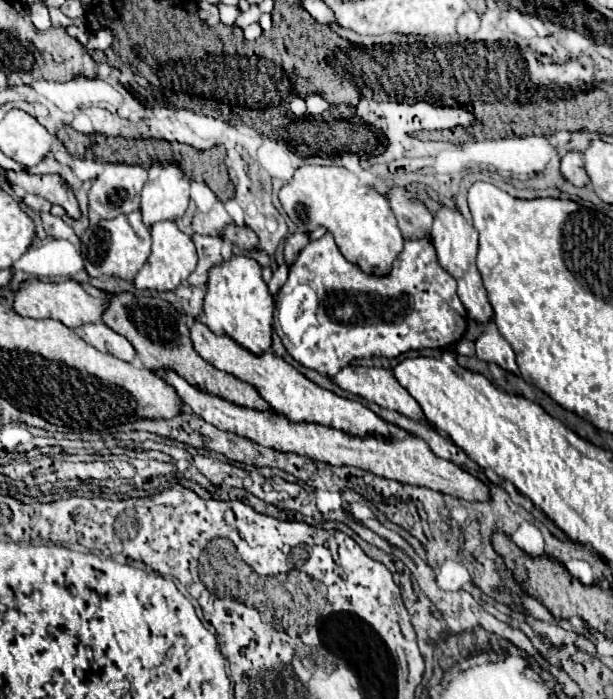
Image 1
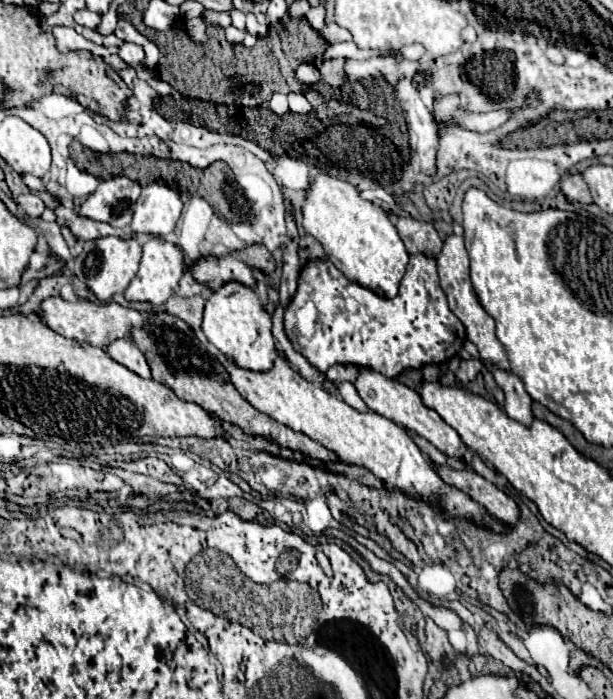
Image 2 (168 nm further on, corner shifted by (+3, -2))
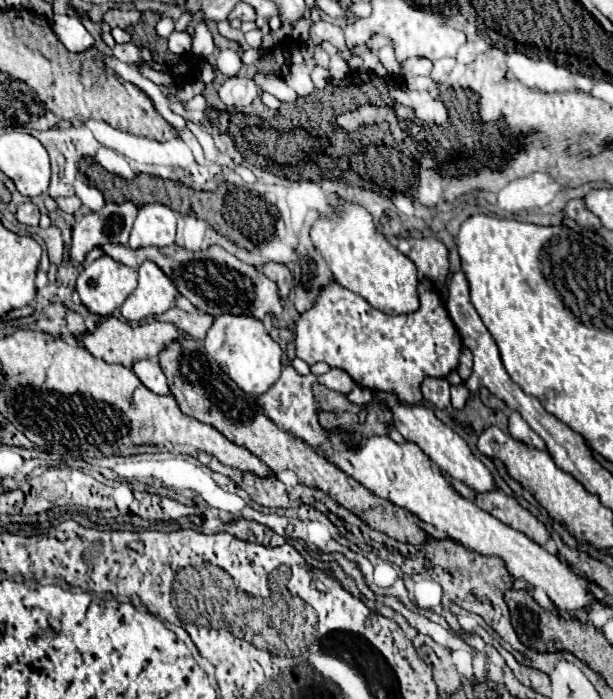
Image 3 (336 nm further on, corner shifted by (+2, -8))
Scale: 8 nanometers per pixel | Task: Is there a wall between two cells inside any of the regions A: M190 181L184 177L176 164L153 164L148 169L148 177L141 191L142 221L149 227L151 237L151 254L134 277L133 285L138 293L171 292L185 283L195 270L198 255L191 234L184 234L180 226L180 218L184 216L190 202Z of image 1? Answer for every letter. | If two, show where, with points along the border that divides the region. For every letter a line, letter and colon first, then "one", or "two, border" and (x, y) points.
A: two, border (178, 223), (175, 220), (163, 219), (148, 226)

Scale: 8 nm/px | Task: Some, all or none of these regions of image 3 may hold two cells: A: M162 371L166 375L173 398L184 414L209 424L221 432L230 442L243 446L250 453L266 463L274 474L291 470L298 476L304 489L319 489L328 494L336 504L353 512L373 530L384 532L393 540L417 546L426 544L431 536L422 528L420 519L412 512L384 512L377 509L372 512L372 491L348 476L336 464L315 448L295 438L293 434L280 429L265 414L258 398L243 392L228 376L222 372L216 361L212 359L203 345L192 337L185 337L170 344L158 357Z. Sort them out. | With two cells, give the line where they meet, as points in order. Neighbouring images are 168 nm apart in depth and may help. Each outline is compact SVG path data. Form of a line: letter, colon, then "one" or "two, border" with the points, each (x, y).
A: one

